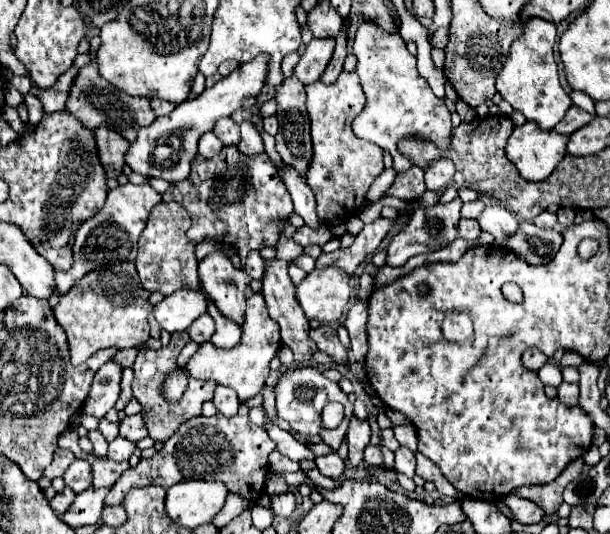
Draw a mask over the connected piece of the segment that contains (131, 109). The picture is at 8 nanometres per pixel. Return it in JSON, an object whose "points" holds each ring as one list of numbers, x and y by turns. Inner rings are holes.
{"points":[[92,62,80,70,78,78,74,80,74,84,70,88,70,98,66,102,66,108,68,108,68,112,76,114,76,118,80,118,80,122,84,122,84,126,88,126,88,128,108,126,108,128,116,130,118,134,122,134,128,142,134,142,138,136,138,130,148,126,152,120,156,120,156,114,150,106,150,98,124,94,120,88,116,88,110,82,106,82,104,78,100,78,96,62]]}

